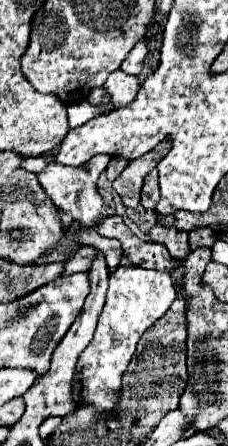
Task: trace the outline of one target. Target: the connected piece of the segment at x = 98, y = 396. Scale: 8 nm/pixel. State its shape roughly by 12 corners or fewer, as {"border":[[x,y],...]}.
{"border":[[124,264],[72,380],[96,418],[118,410],[138,340],[176,290],[168,272]]}

